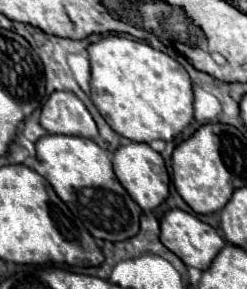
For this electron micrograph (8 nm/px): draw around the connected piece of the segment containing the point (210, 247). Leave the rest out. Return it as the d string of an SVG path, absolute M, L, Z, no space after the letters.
M179 208L169 210L163 218L161 242L179 256L185 266L193 266L197 270L207 270L211 260L219 254L219 248L225 244L213 226Z

